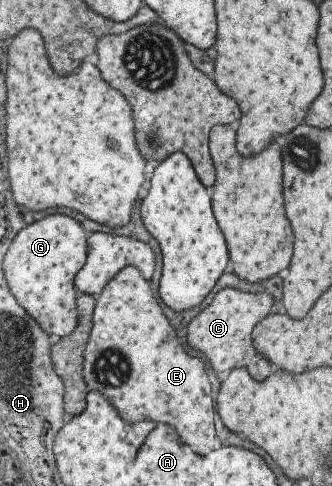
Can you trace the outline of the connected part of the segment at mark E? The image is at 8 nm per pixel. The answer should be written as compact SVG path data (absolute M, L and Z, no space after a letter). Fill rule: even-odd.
M133 266L123 267L95 296L89 341L82 356L82 376L89 389L101 391L123 421L151 419L175 427L179 439L199 455L213 449L211 385L201 359L187 355L175 337L161 307L151 295L149 282ZM123 355L123 357L99 357Z

